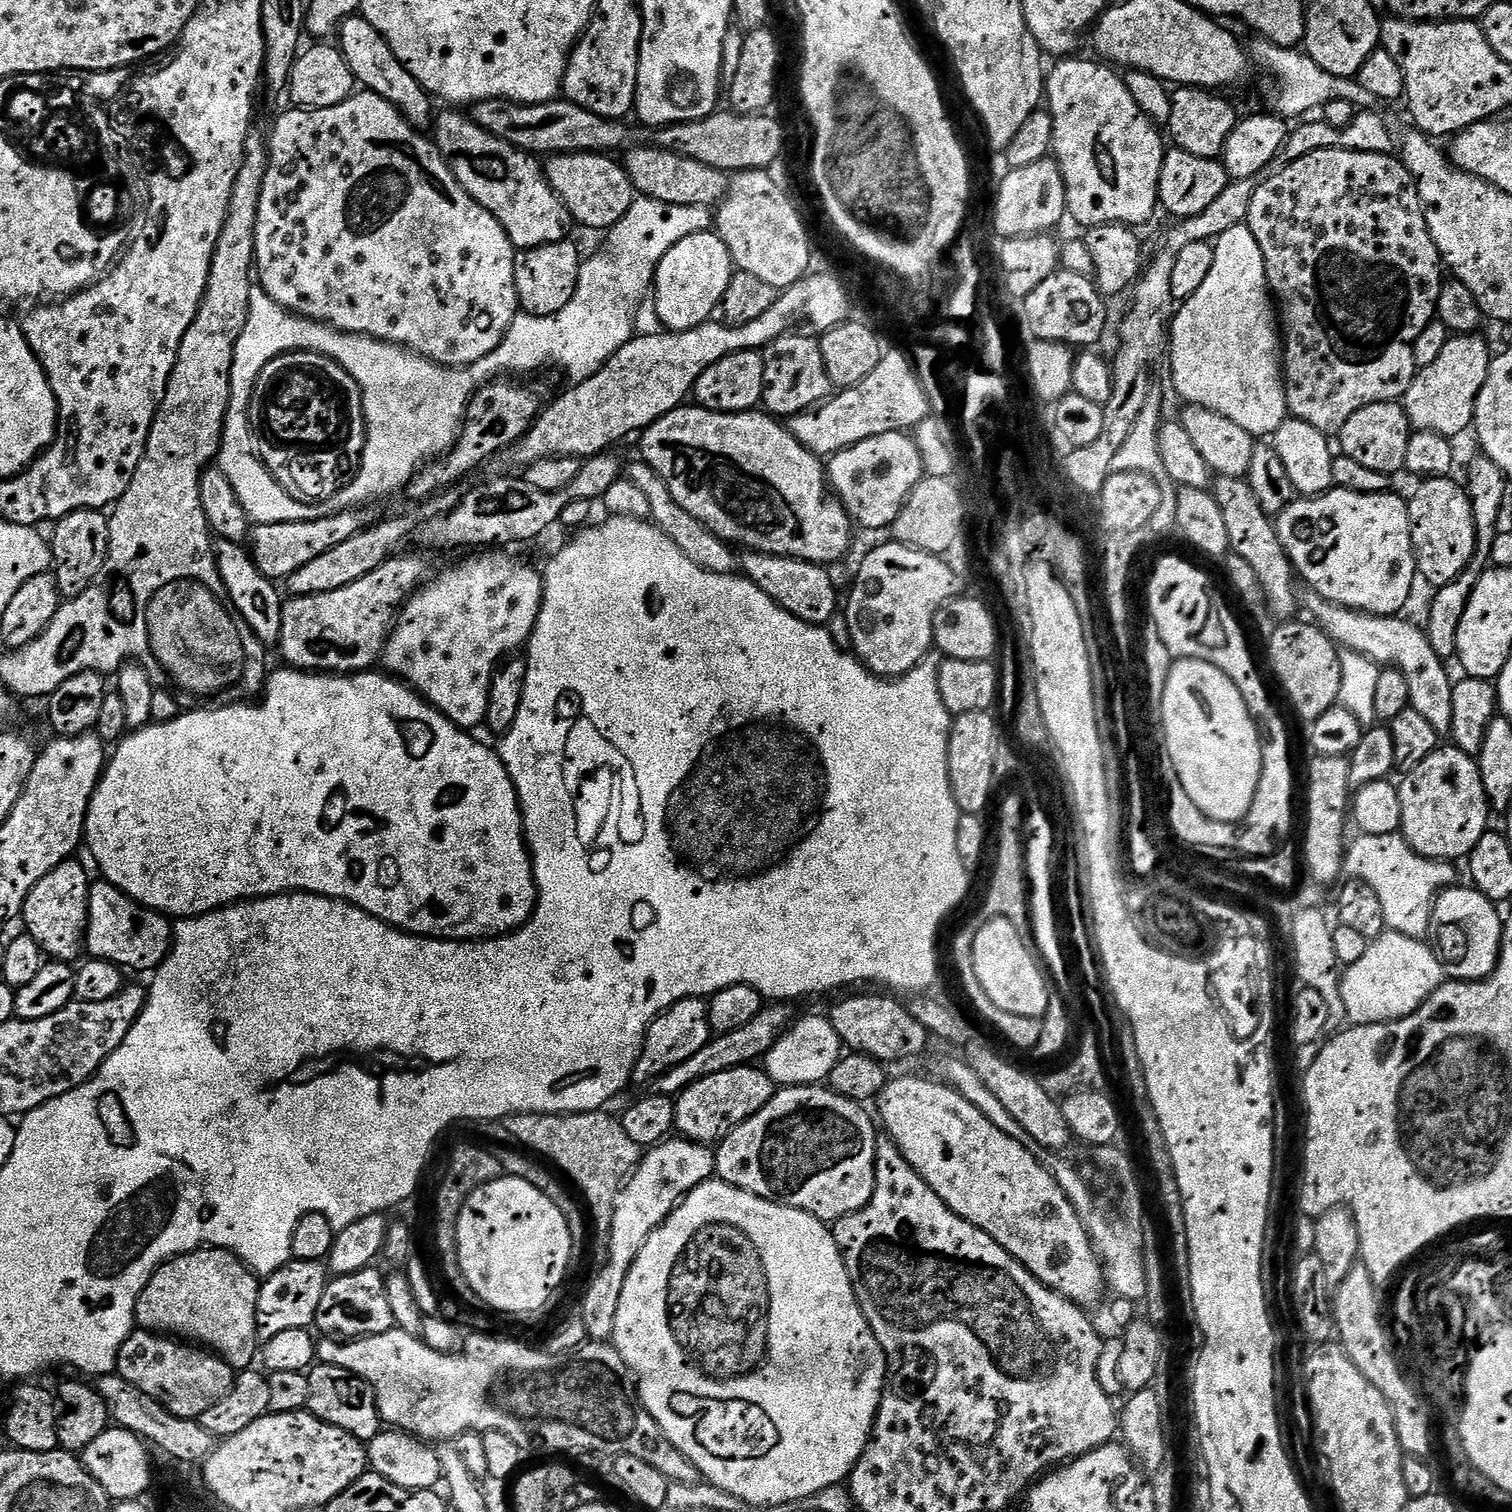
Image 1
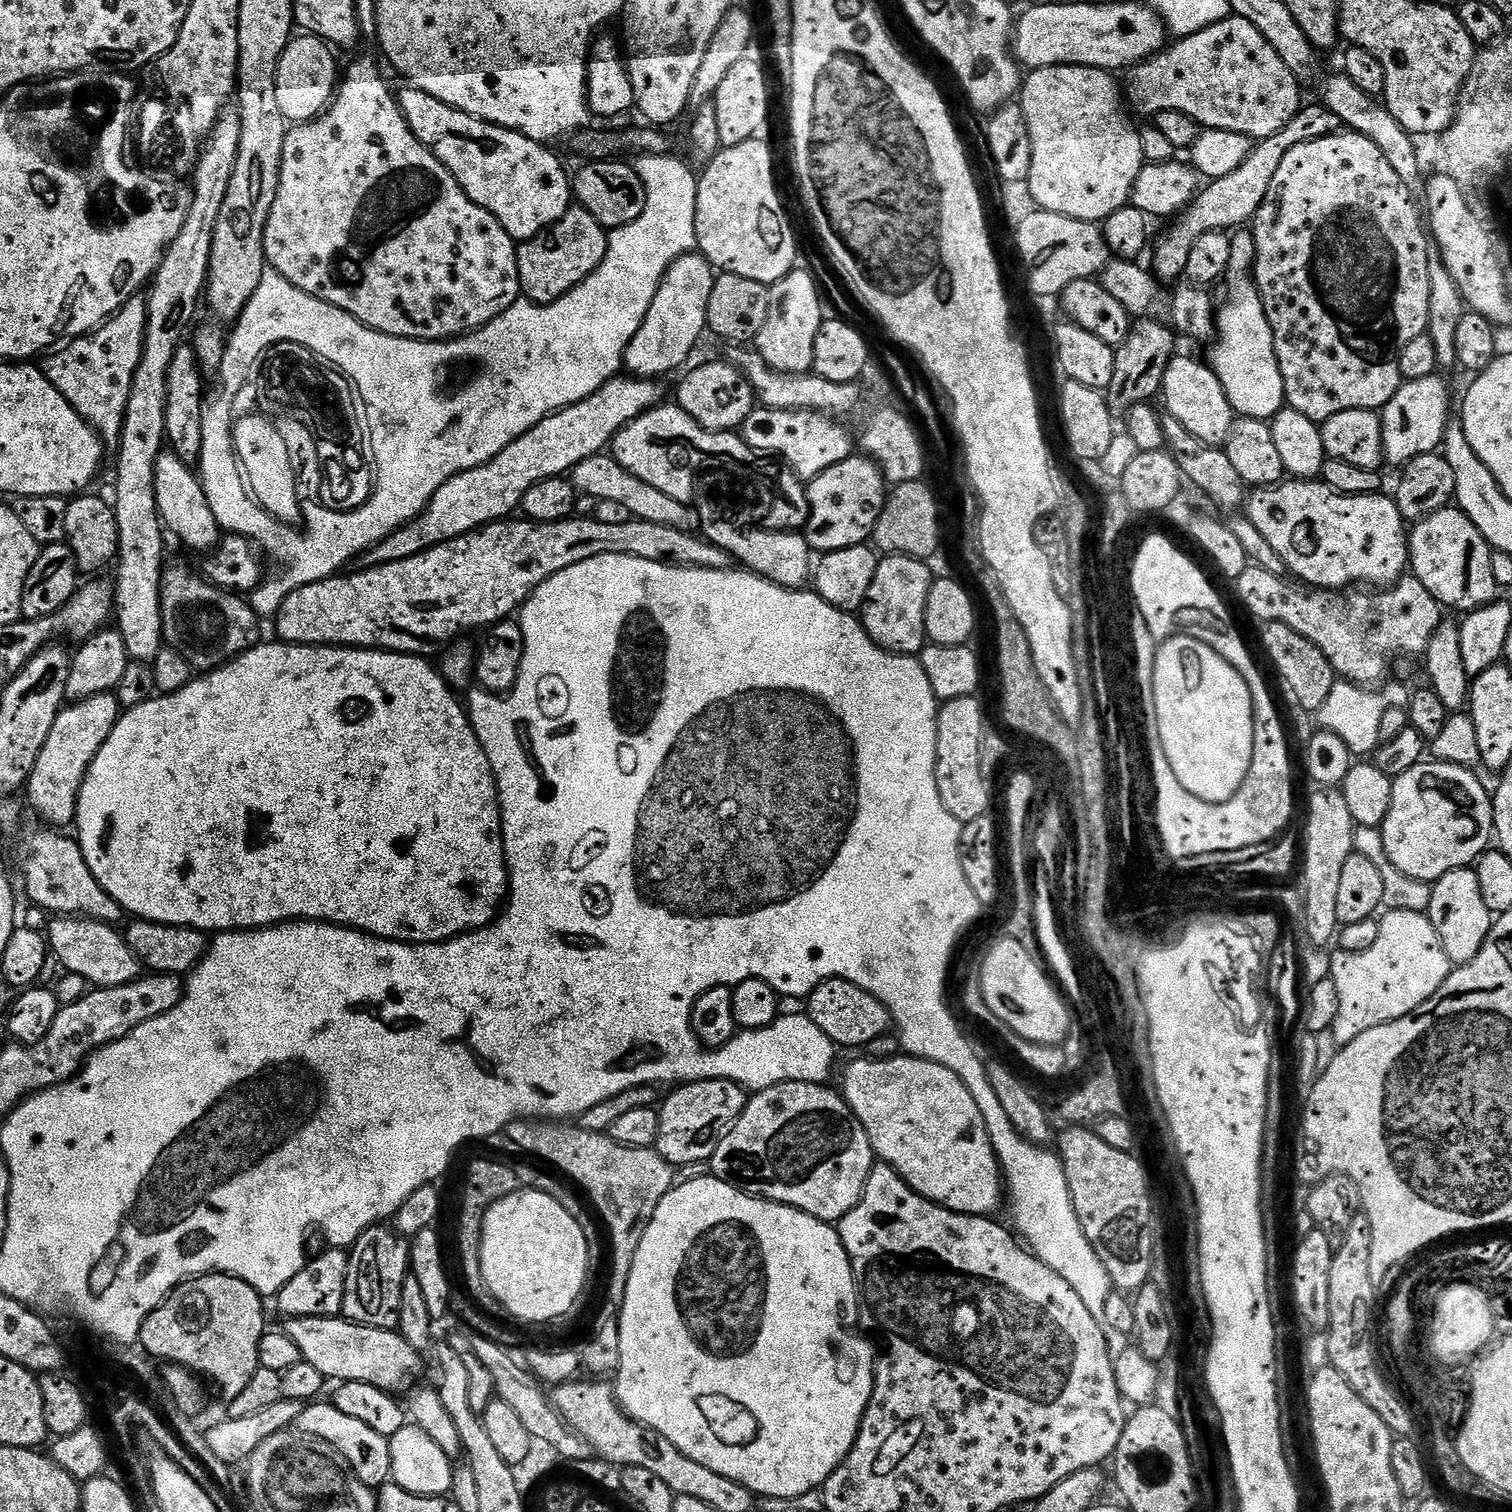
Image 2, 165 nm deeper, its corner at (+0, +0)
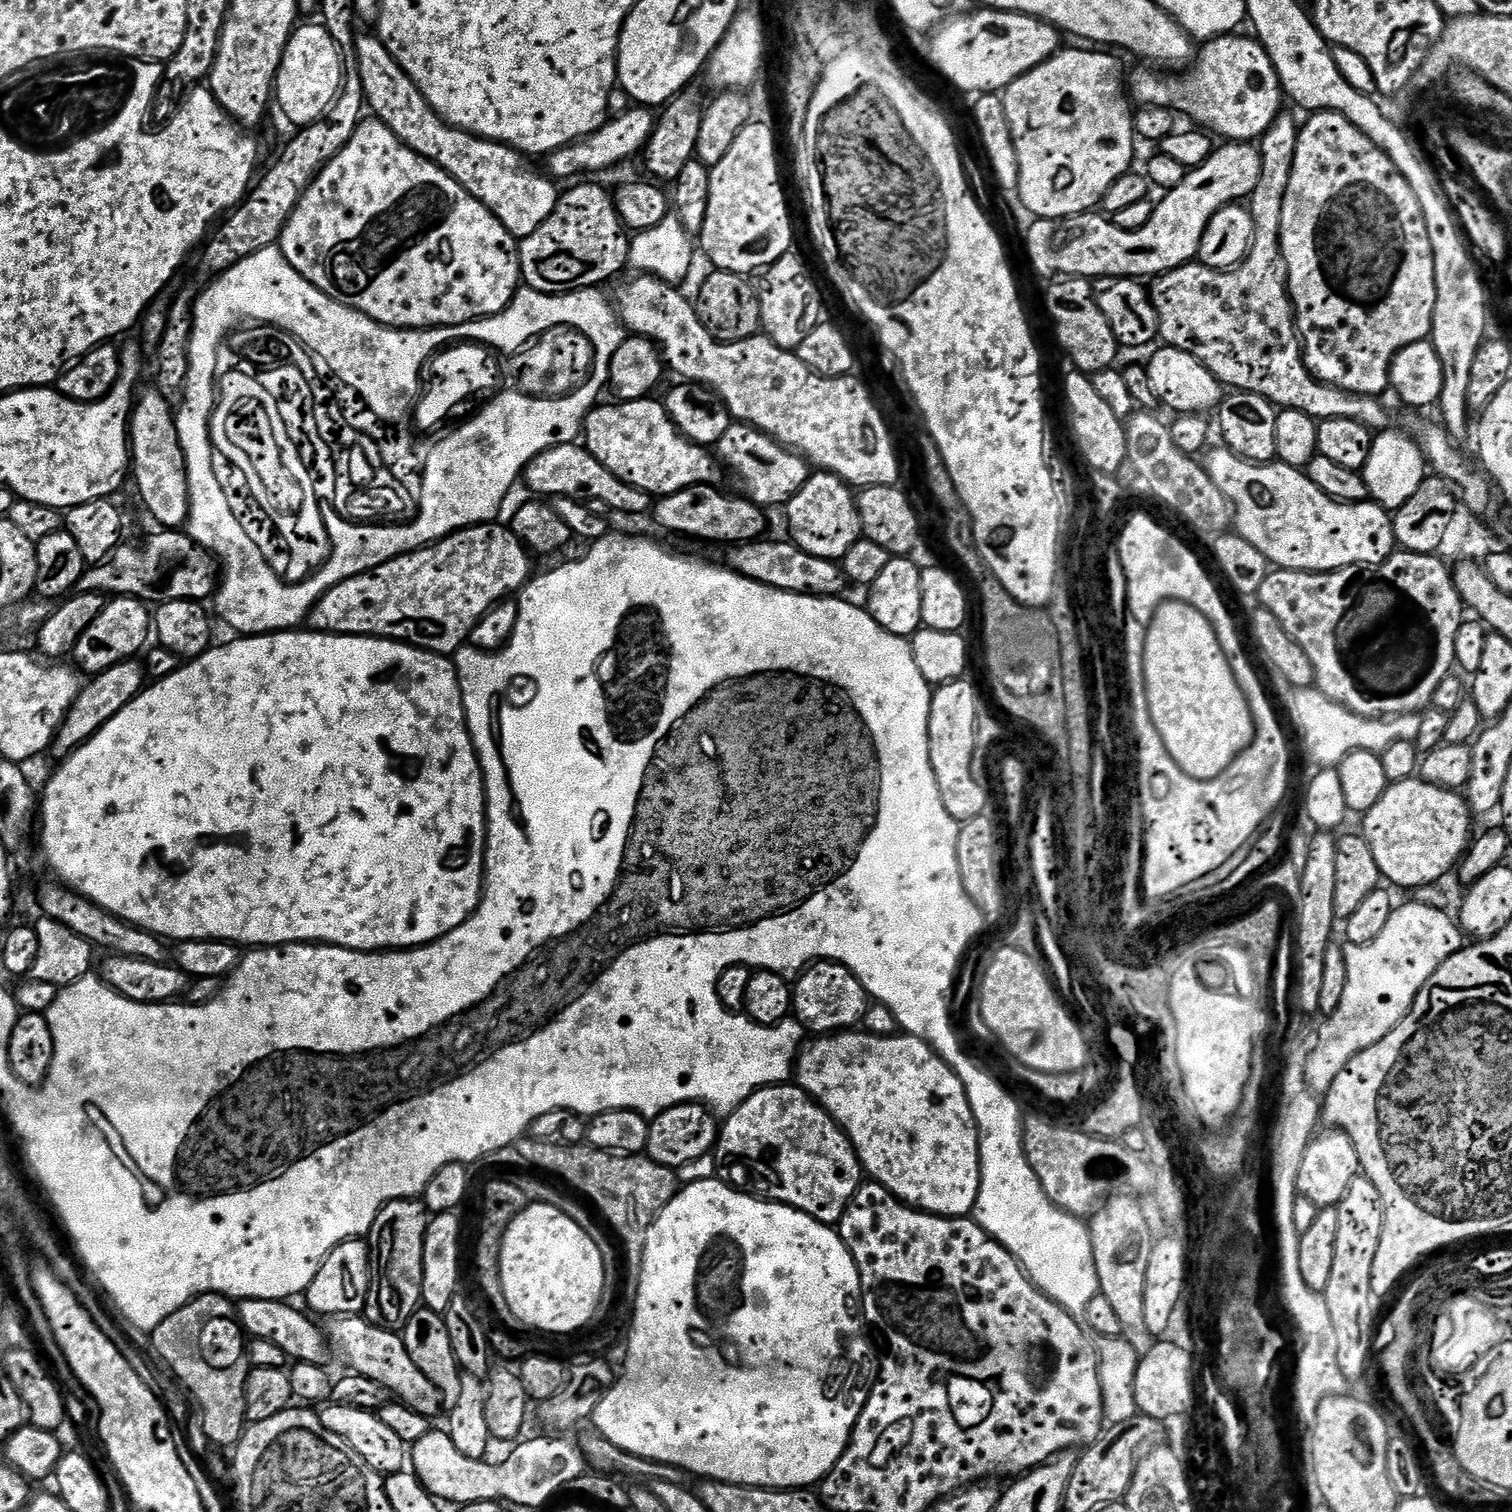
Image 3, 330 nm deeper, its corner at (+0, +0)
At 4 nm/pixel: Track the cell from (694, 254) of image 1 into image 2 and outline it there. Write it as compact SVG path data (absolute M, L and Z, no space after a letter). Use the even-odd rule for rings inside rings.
M691 252L671 264L656 291L643 325L627 347L625 369L639 379L661 379L660 376L678 369L707 331L706 309L716 277L715 269L704 256Z

